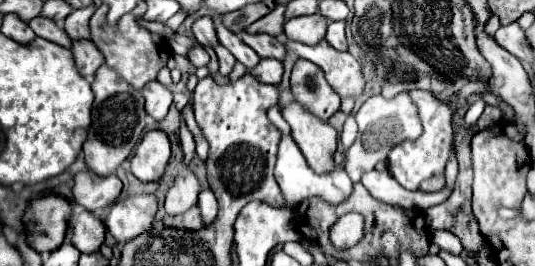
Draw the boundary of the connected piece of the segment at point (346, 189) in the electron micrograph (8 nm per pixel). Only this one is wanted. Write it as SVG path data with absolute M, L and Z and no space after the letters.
M283 136L281 142L279 142L275 180L277 180L279 188L283 190L285 200L287 200L289 206L291 204L299 204L301 200L305 200L309 196L321 196L321 198L325 198L331 204L339 204L345 198L349 198L349 194L353 190L353 182L349 180L345 170L337 170L337 172L331 172L331 174L315 174L315 172L311 172L311 168L303 160L303 154L299 152L297 144L291 140L291 136Z

